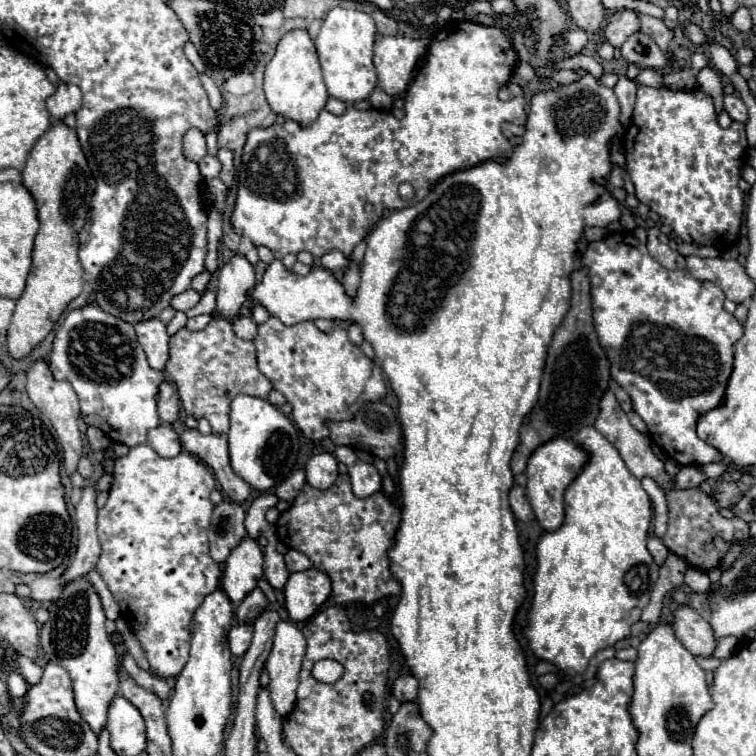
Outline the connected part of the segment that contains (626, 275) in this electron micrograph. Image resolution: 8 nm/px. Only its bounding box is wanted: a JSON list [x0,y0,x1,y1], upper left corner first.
[580,231,742,467]

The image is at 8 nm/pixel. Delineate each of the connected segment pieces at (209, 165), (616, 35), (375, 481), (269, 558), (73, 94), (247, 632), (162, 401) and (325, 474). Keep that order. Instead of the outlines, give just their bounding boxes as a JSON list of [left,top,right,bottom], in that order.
[[200,155,222,183],[602,9,638,47],[344,455,382,497],[264,541,290,589],[46,81,82,119],[228,623,252,657],[158,383,180,423],[306,453,338,489]]

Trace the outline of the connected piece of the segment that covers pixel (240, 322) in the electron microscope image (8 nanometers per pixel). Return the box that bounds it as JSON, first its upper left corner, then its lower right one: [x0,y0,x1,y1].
[234,317,256,341]

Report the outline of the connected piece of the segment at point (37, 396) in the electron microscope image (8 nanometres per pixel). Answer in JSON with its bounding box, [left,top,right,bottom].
[26,359,82,475]

